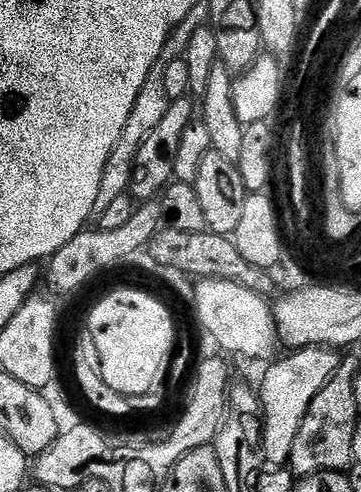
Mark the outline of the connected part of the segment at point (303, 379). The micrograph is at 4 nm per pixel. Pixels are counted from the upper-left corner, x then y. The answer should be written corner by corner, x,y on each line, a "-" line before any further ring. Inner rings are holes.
328,346
324,348
299,348
290,351
287,355
289,356
283,360
278,359
266,367
270,368
266,370
265,377
261,380
261,388
259,384
261,418
265,422
263,442
261,443
263,460
266,465
269,464
277,470
284,469
288,465
291,458
291,446
295,446
295,436
299,434
299,426
303,426
303,422
307,418
307,410
311,406
315,394
319,394
319,390
323,390
323,386
334,376
342,361
342,357

